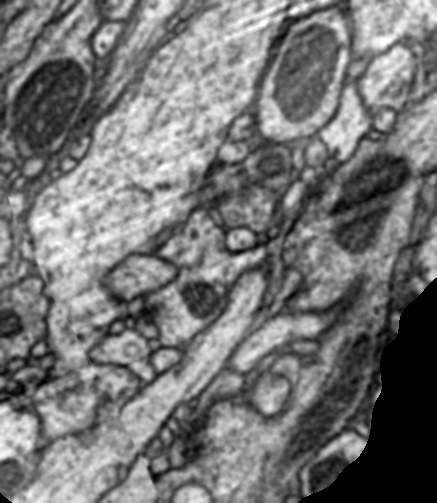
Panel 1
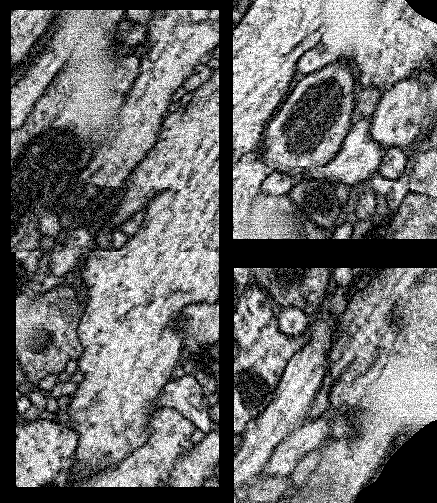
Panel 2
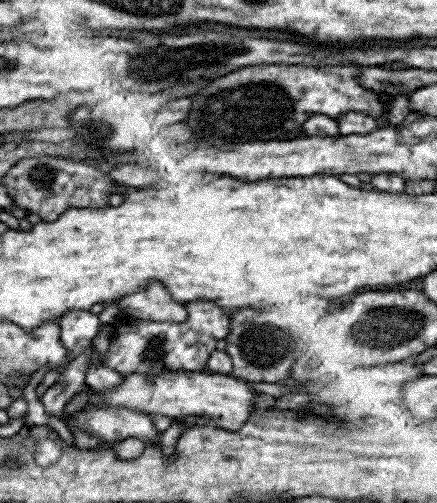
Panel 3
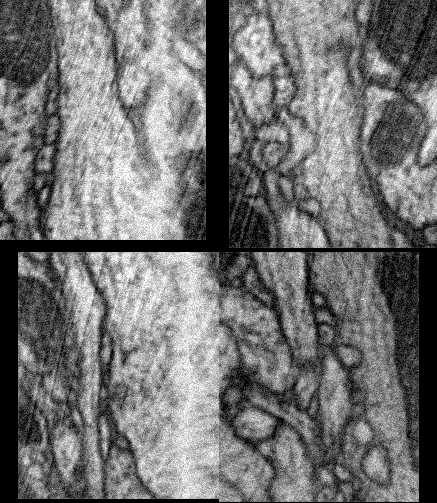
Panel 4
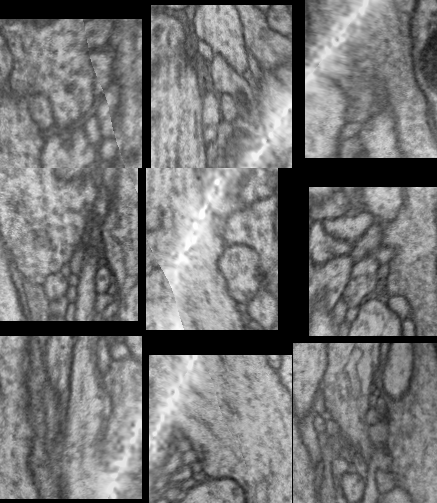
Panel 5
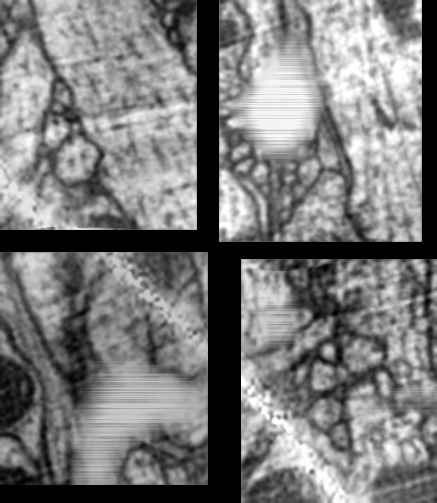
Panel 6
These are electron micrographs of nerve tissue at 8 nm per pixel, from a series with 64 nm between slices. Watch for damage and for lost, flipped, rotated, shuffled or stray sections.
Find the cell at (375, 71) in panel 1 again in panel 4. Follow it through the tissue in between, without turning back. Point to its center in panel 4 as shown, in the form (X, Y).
(255, 45)

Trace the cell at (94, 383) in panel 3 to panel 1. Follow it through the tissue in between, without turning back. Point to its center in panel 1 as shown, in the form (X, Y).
(162, 361)

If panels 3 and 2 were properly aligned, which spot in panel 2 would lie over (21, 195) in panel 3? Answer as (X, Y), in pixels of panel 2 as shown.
(45, 365)

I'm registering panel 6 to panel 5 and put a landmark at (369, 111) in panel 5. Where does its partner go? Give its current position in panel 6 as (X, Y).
(63, 327)

